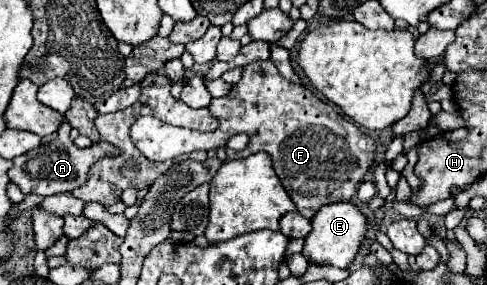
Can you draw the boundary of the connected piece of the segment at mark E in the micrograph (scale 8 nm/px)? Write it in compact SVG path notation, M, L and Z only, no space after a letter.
M331 203L315 213L311 225L313 229L305 237L305 245L301 251L303 257L315 265L333 265L339 269L347 269L349 263L355 259L367 231L365 215L353 203Z

